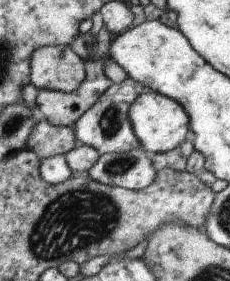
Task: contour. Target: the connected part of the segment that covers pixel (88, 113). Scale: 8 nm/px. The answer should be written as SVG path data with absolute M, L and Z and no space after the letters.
M130 78L120 83L112 82L112 85L73 123L72 128L77 143L92 147L99 154L122 153L140 148L127 119L127 109L130 103L144 90L145 88L140 83L136 83Z

